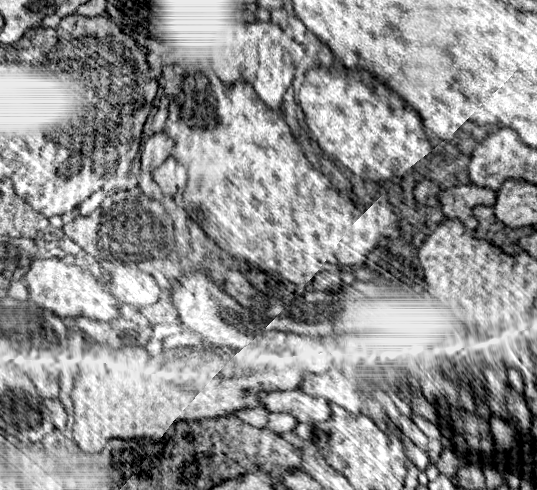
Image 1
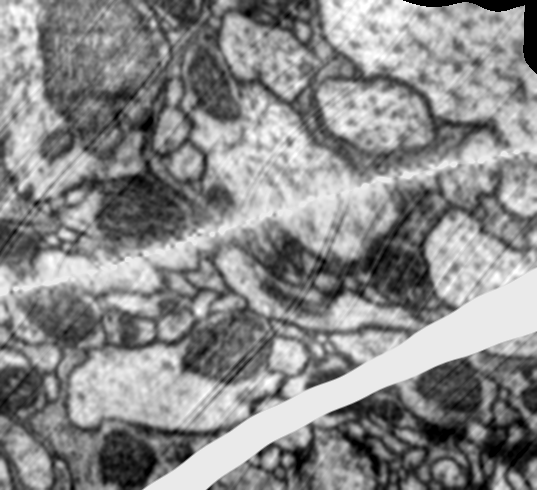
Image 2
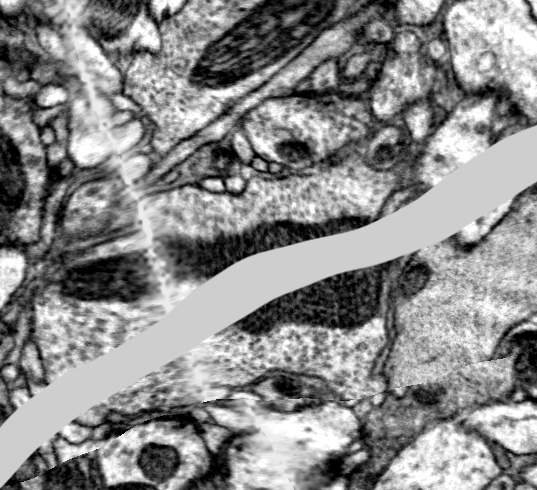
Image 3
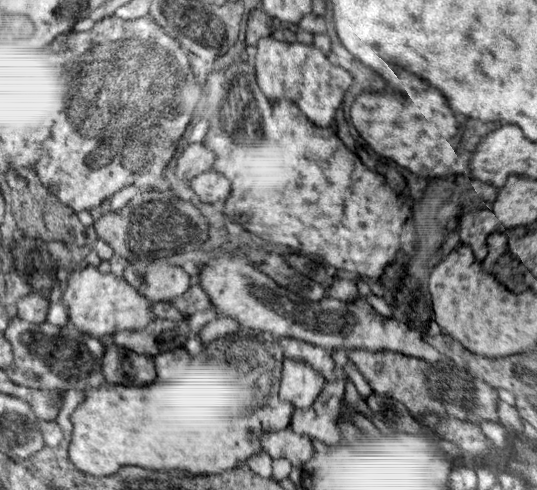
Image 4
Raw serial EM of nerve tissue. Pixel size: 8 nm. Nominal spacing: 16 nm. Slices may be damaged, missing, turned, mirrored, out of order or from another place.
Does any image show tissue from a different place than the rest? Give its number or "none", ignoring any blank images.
3

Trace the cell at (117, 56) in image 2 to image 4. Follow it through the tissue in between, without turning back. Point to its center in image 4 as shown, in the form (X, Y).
(96, 109)

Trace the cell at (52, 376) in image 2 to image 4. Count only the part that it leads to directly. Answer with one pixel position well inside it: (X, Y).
(52, 433)

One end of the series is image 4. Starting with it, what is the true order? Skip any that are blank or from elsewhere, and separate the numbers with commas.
4, 1, 2

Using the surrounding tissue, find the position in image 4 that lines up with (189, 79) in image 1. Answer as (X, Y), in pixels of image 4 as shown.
(234, 90)

